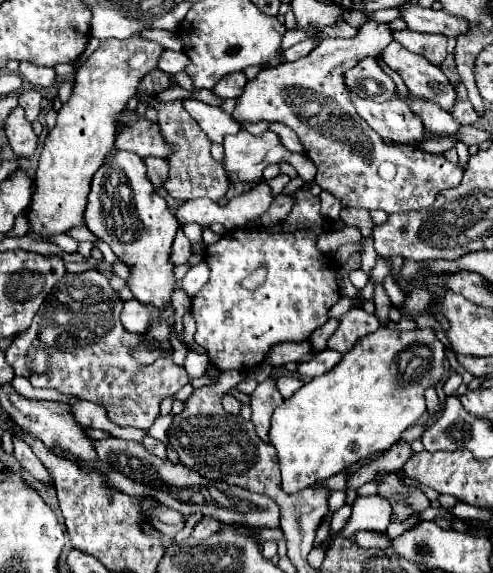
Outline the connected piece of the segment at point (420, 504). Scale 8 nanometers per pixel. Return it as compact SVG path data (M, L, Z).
M385 472L377 478L383 480L379 486L379 494L385 496L393 506L393 518L391 520L405 520L413 512L421 512L421 510L429 508L427 496L419 488L407 488L401 482L401 476Z

